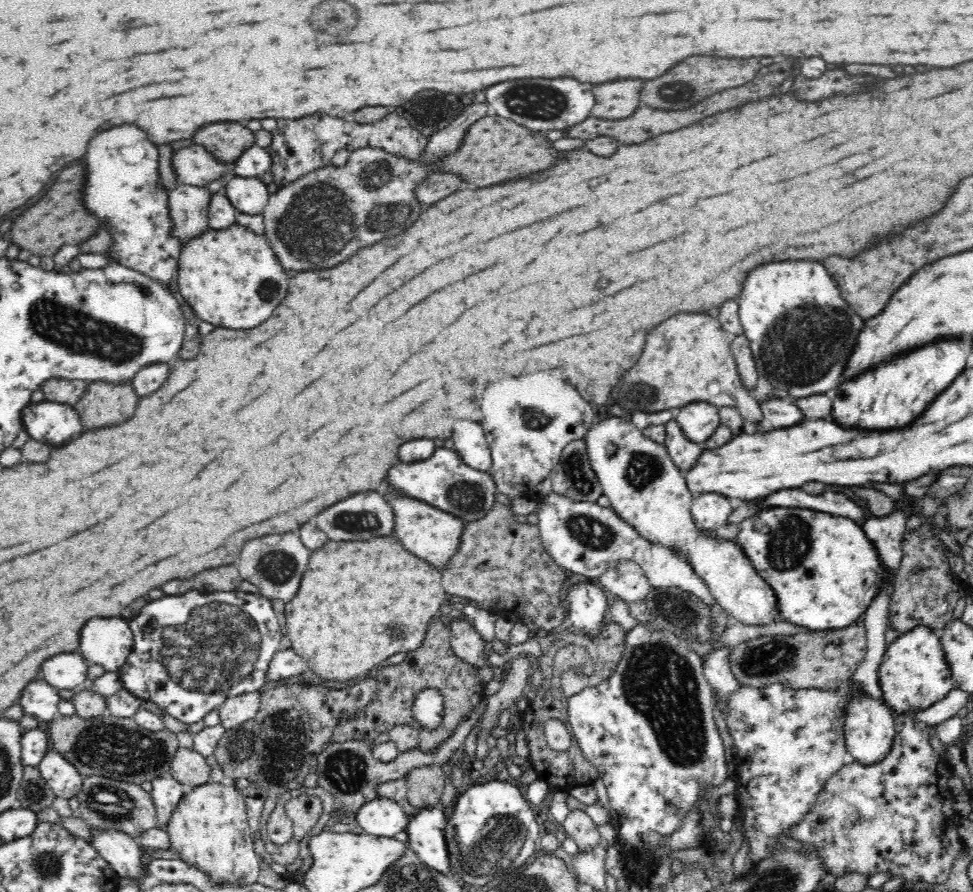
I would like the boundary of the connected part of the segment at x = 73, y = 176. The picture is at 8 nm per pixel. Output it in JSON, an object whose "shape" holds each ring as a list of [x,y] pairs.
{"shape":[[[82,164],[60,170],[50,190],[32,208],[15,218],[10,230],[11,243],[39,257],[53,257],[65,244],[78,245],[94,236],[104,224],[83,205],[85,180],[86,170]]]}

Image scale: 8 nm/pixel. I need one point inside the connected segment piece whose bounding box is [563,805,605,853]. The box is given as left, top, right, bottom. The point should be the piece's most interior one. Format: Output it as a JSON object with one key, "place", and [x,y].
{"place":[579,827]}

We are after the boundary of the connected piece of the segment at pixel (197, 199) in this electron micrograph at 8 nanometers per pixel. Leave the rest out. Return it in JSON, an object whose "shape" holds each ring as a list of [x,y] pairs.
{"shape":[[[177,184],[168,191],[172,235],[188,240],[204,234],[209,229],[208,207],[212,194],[207,187]]]}

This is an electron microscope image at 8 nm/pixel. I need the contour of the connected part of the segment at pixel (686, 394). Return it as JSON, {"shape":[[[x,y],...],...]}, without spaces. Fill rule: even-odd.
{"shape":[[[676,314],[646,336],[644,352],[636,366],[616,384],[615,410],[629,417],[634,412],[678,410],[703,401],[716,407],[734,407],[747,426],[764,420],[762,409],[751,391],[742,385],[730,342],[720,322],[706,314]]]}

